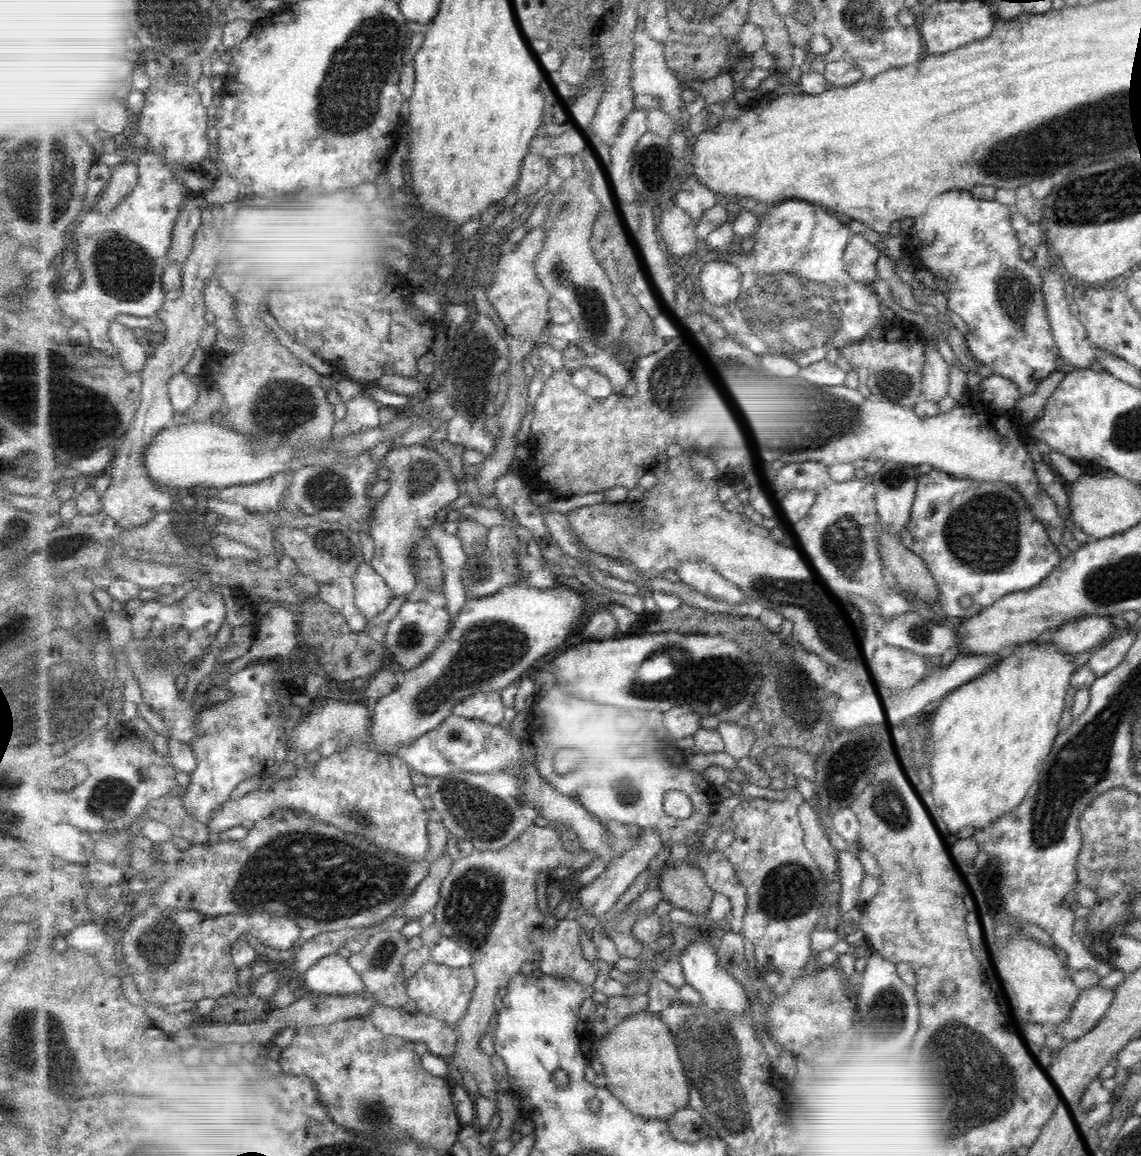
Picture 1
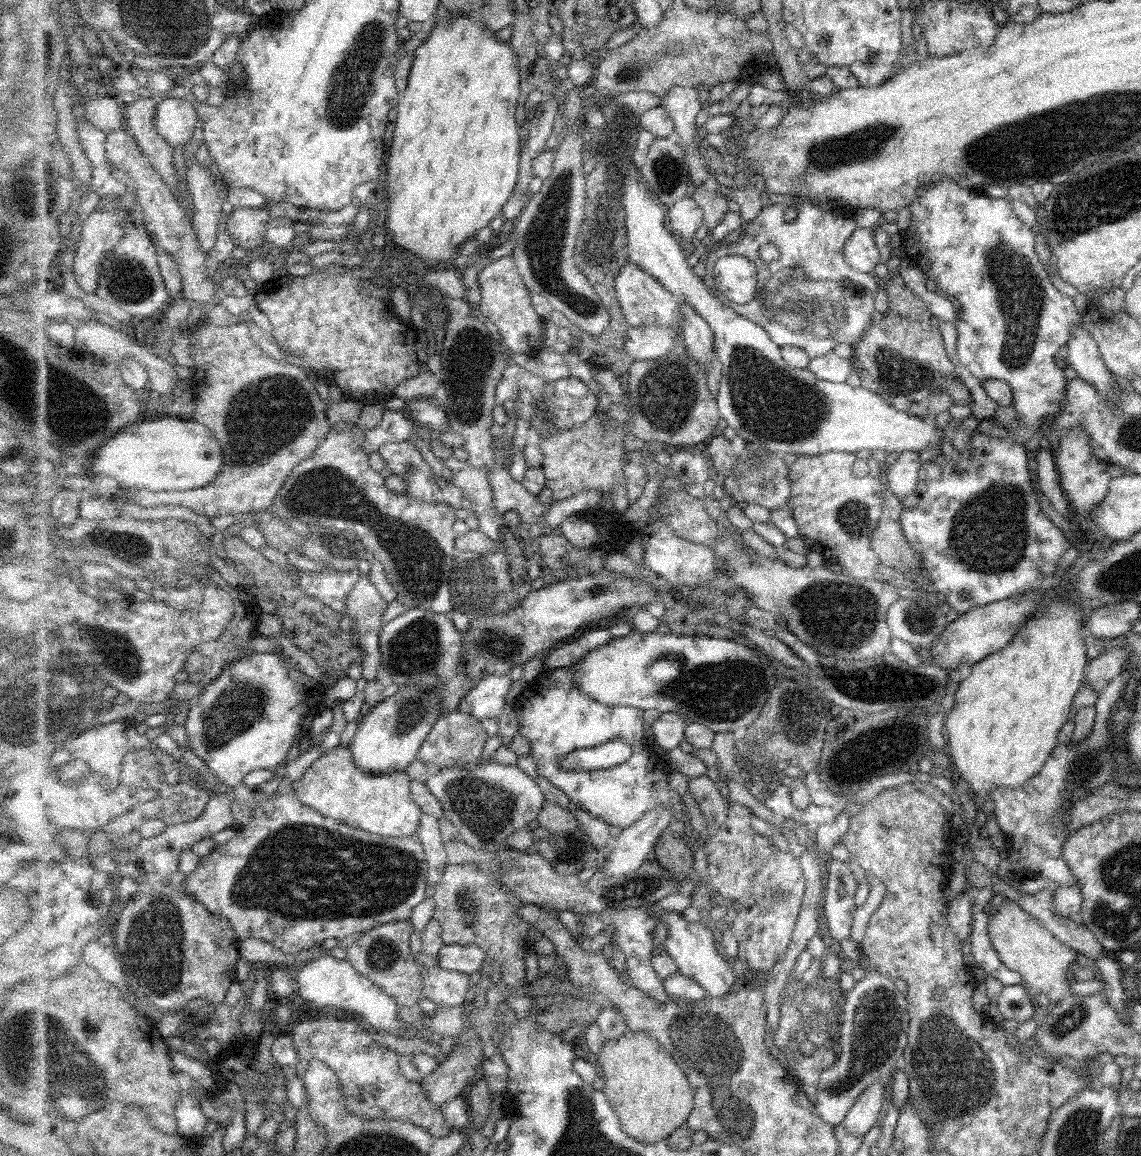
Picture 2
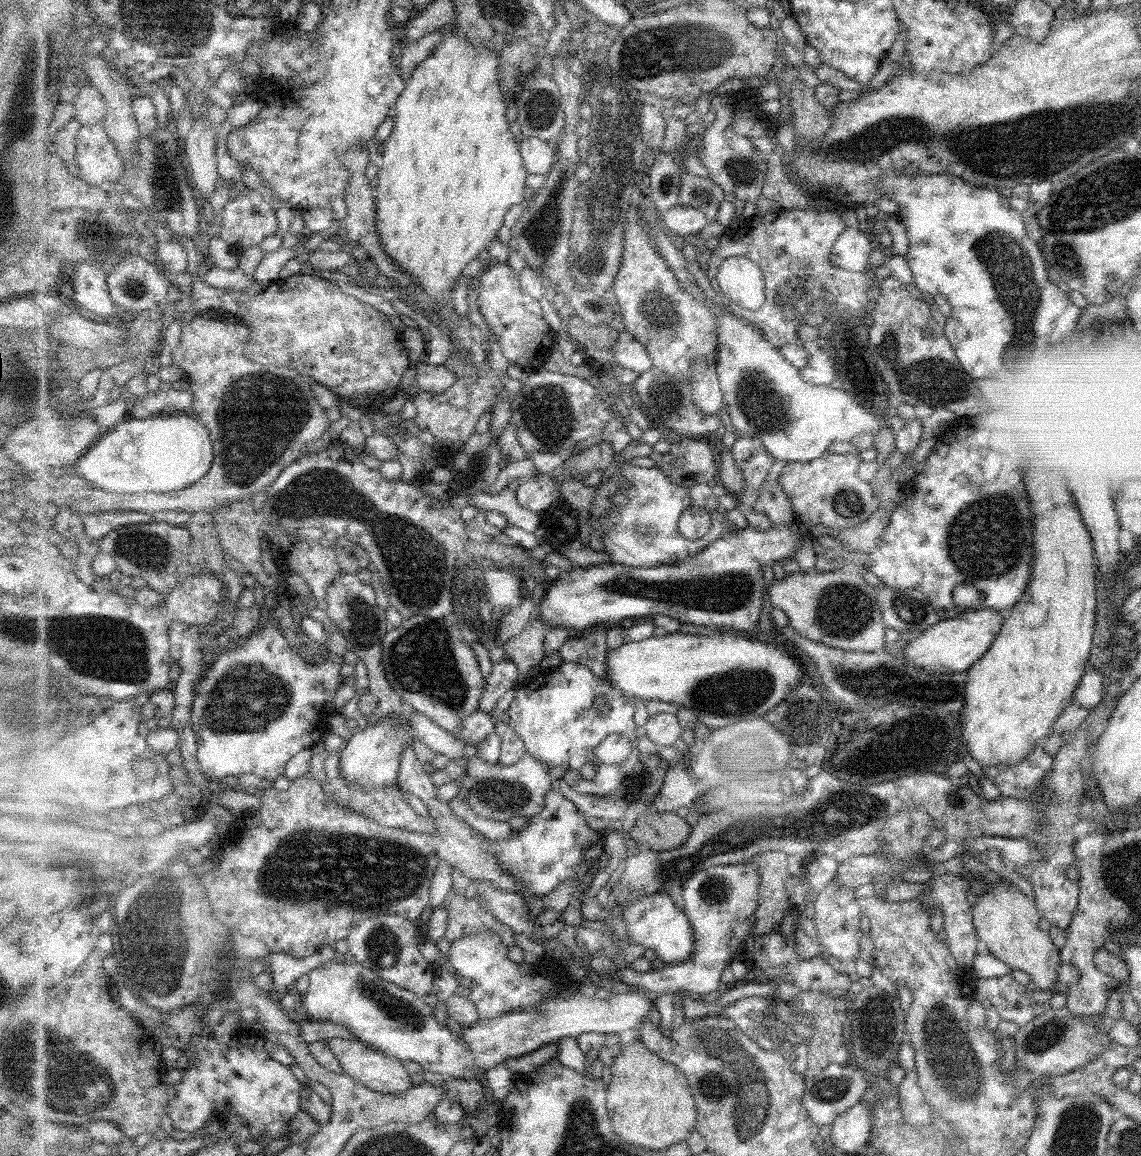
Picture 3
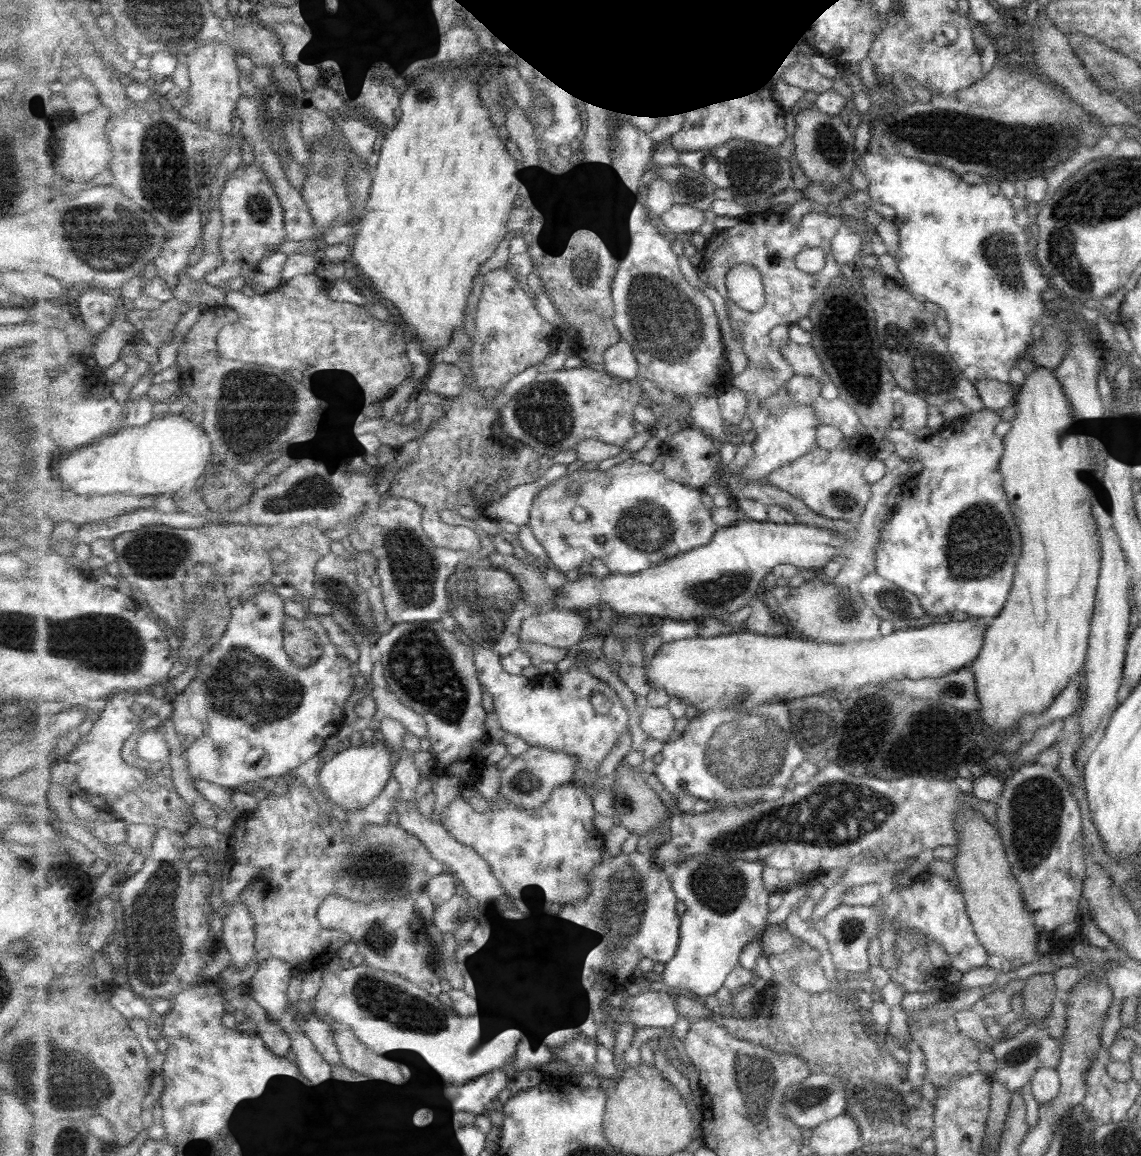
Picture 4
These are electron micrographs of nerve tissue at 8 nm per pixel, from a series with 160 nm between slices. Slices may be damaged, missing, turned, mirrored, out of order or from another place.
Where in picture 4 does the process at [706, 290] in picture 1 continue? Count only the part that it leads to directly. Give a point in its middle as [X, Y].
[746, 287]

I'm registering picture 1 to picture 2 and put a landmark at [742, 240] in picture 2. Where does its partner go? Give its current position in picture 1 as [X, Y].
[730, 246]

